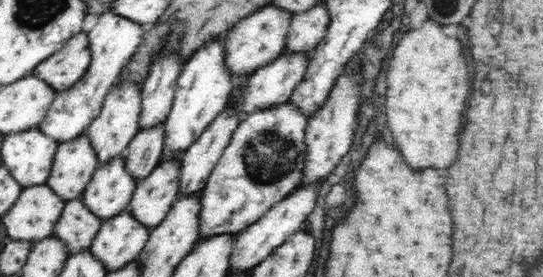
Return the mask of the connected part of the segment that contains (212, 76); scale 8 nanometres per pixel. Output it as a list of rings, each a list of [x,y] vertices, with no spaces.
[[[224,35],[206,42],[191,58],[184,62],[178,78],[174,100],[168,119],[164,122],[164,144],[161,152],[163,160],[181,156],[185,150],[198,140],[200,134],[211,126],[218,114],[227,108],[235,79],[228,71],[224,58]]]

